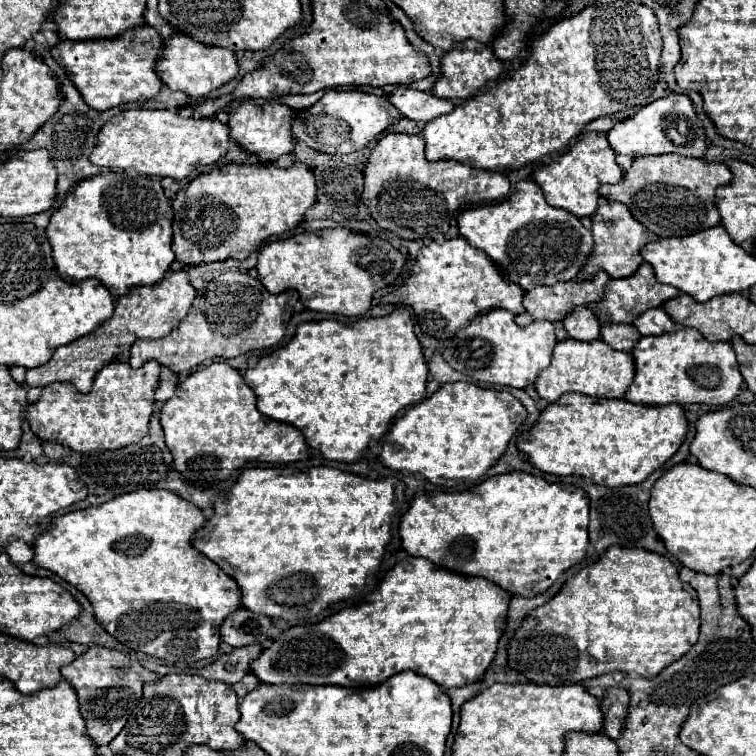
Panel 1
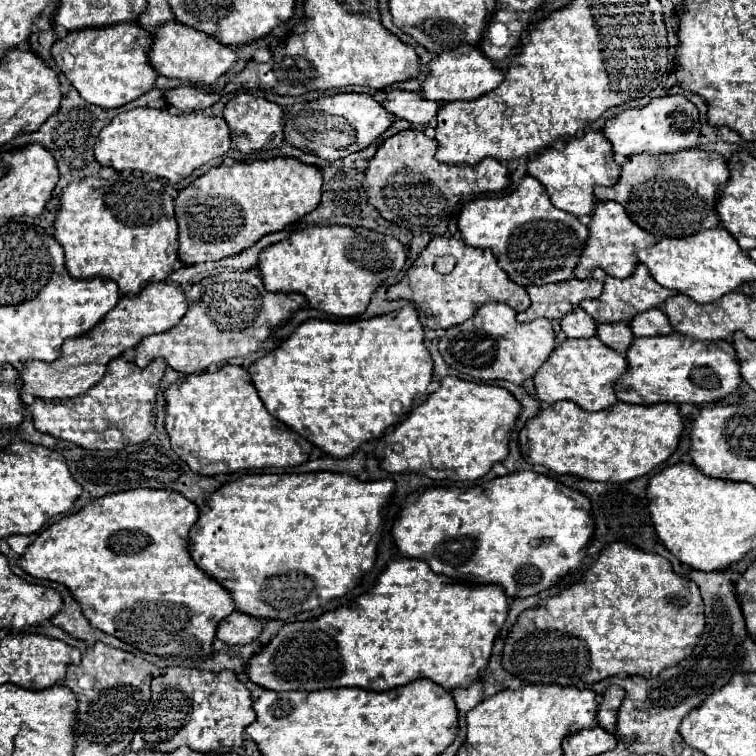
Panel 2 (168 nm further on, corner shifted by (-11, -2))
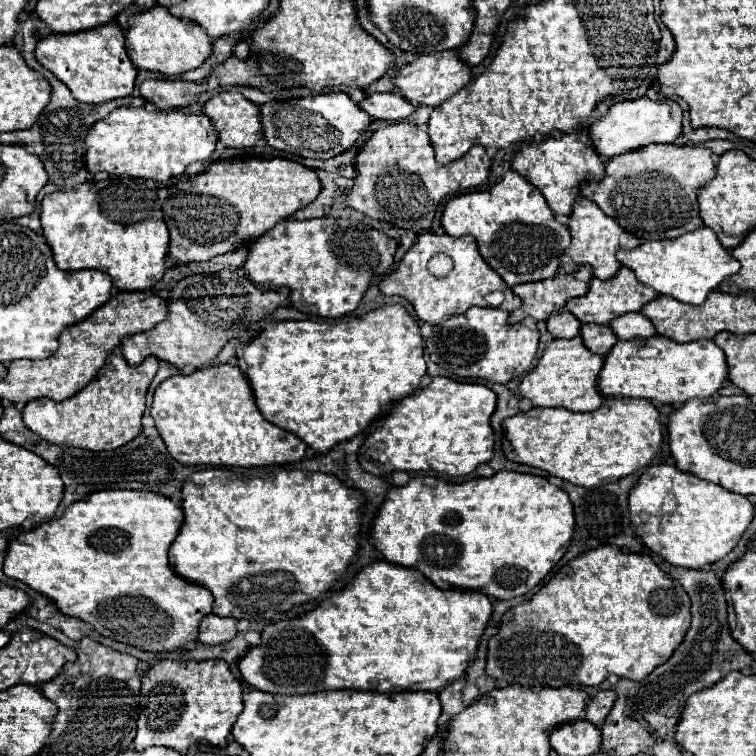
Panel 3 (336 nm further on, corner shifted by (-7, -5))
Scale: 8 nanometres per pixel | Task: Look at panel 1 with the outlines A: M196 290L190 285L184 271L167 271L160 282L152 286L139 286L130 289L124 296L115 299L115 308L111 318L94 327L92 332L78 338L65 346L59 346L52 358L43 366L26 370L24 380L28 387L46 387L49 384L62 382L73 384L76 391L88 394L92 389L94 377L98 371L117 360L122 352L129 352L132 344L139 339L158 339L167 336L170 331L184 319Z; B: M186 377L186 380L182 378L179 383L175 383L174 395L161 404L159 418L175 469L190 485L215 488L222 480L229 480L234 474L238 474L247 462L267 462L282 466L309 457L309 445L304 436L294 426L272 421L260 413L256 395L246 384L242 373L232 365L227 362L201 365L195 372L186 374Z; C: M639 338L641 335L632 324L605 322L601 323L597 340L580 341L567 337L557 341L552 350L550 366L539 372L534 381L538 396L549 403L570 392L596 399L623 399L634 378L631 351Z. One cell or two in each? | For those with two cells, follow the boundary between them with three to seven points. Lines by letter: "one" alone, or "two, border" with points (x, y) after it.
A: one
B: one
C: two, border (599, 338), (614, 349), (630, 352)

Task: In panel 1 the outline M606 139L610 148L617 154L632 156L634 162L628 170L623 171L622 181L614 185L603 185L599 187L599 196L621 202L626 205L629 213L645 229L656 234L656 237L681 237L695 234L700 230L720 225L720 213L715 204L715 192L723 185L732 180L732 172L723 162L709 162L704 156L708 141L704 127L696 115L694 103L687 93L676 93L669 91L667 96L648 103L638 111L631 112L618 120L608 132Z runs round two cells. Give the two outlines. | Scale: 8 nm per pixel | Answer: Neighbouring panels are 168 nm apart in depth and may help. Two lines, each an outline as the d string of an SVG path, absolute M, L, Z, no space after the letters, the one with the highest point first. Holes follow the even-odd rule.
M669 91L667 96L624 116L605 135L616 155L626 154L632 158L673 154L705 158L708 145L704 127L696 115L694 103L687 93L677 94L672 91Z
M673 155L639 156L623 171L622 181L599 187L599 196L621 202L645 229L656 237L681 237L720 225L715 192L732 180L732 172L723 162Z

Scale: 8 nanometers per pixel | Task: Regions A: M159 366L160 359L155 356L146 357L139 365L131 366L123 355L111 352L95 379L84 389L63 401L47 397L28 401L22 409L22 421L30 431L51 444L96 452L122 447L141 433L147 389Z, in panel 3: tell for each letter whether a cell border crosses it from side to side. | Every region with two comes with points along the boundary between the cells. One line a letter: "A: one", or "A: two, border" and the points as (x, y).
A: one

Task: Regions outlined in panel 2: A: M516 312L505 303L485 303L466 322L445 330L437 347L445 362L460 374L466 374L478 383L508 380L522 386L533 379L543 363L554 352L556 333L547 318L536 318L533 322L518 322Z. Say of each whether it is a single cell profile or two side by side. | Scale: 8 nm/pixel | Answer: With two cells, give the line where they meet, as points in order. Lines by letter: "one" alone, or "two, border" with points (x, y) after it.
A: one

